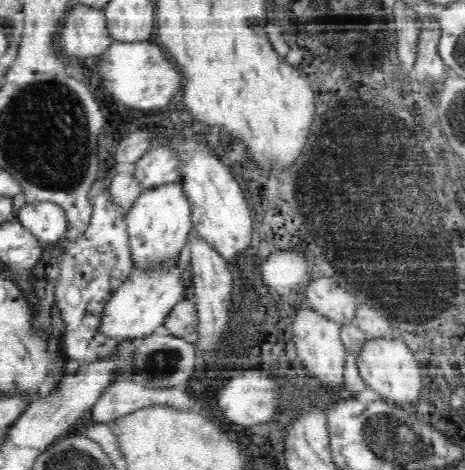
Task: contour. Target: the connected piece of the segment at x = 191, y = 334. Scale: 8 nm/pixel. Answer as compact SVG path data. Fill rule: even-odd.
M183 298L164 321L161 331L194 345L199 340L197 307L194 300Z

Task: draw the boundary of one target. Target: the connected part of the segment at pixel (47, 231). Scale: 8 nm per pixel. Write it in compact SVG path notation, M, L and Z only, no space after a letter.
M27 203L19 211L17 219L38 239L46 249L64 238L69 226L67 212L56 203Z

